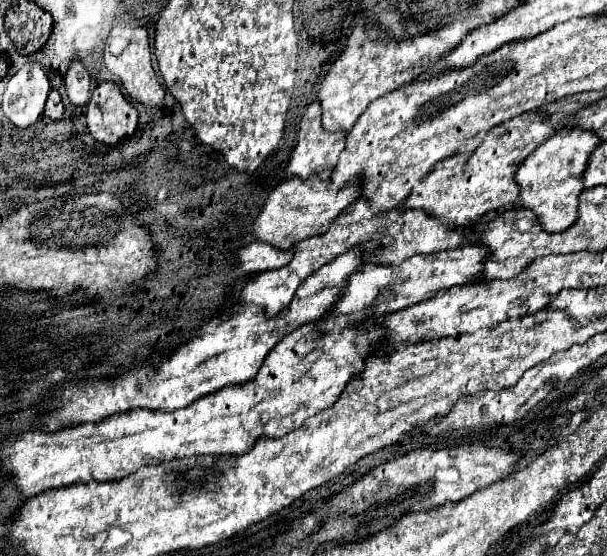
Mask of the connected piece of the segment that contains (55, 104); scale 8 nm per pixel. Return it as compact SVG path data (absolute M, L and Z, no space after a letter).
M52 91L52 93L48 95L44 115L46 115L48 119L52 119L52 121L62 119L62 115L64 115L64 105L62 105L62 97L60 97L58 91Z

